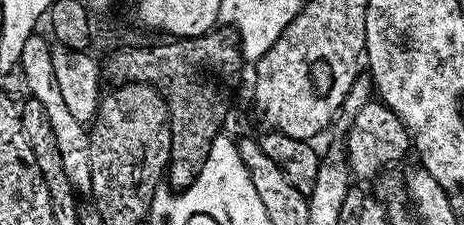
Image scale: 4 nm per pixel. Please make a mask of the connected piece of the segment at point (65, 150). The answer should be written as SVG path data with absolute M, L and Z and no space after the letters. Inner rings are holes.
M35 32L23 44L23 52L19 63L19 71L29 85L29 94L43 104L47 120L51 124L51 132L55 132L55 144L59 148L59 160L63 160L63 172L67 172L67 180L78 195L88 195L91 191L91 144L86 123L75 120L67 109L67 103L59 93L59 83L55 80L55 64L51 62L53 46L48 37L40 38ZM49 41L49 42L48 42Z

